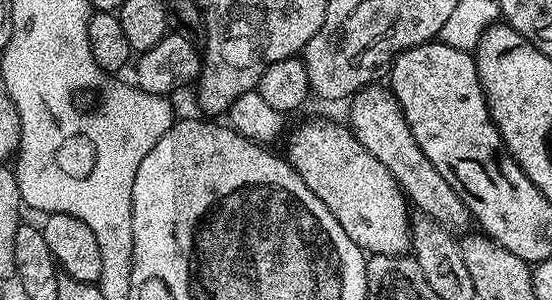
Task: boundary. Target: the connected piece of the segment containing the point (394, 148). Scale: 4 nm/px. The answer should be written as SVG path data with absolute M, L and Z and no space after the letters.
M381 83L366 85L364 89L353 94L348 105L347 124L359 139L359 143L363 143L363 147L367 147L367 151L371 151L371 155L375 155L375 159L379 159L379 163L383 163L383 167L391 171L401 192L414 206L417 204L421 208L418 210L424 216L435 219L450 231L458 231L457 229L465 229L471 225L471 214L463 199L455 195L451 183L447 183L447 179L443 179L443 175L435 171L431 159L427 159L427 155L423 155L423 151L415 143L411 127L392 88Z

